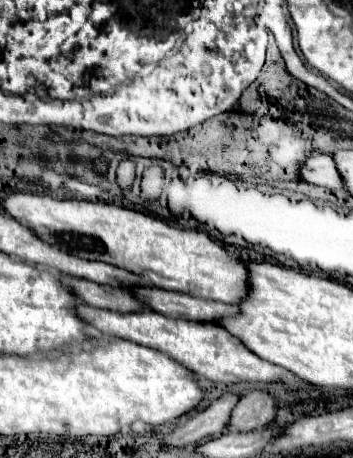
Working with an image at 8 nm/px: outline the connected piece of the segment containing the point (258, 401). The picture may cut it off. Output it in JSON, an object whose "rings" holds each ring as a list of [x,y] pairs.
{"rings":[[[252,390],[232,412],[230,428],[238,432],[252,432],[264,428],[268,422],[274,420],[274,404],[276,400],[270,396],[268,390]]]}

